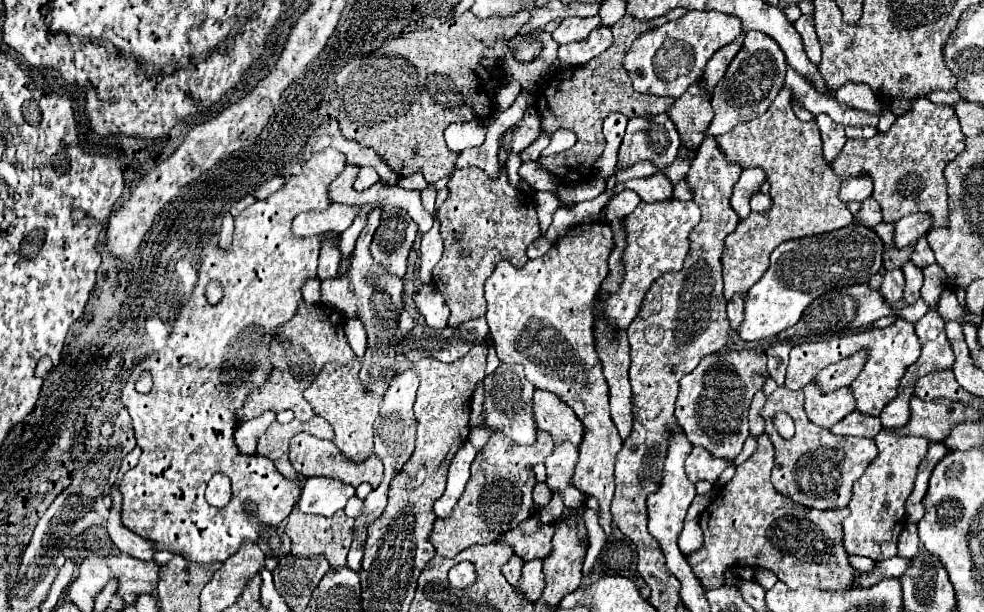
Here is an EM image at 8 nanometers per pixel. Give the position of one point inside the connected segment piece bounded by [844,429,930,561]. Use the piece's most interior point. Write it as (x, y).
(876, 519)

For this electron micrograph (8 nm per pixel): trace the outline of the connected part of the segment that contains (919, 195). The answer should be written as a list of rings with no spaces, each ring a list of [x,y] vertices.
[[[916,99],[912,107],[894,121],[890,131],[878,131],[870,139],[848,139],[840,155],[832,161],[832,169],[842,181],[868,175],[874,183],[872,197],[882,207],[886,223],[922,211],[934,217],[934,227],[946,227],[948,187],[944,169],[966,149],[964,139],[966,137],[952,105],[936,105],[928,99]]]

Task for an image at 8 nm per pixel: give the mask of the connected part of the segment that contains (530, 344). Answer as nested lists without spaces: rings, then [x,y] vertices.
[[[596,221],[596,223],[576,225],[566,237],[556,241],[544,257],[528,261],[522,269],[516,269],[510,261],[500,261],[494,273],[486,281],[486,301],[488,301],[486,321],[490,327],[492,341],[496,345],[498,359],[506,363],[524,365],[526,377],[536,389],[546,389],[546,391],[560,395],[574,409],[574,413],[582,419],[586,433],[580,445],[580,461],[576,463],[576,473],[572,477],[572,483],[582,493],[598,499],[600,525],[606,533],[606,539],[610,539],[612,537],[610,503],[614,497],[614,457],[620,451],[622,439],[610,417],[608,385],[602,375],[600,359],[594,351],[594,335],[592,335],[592,329],[594,329],[592,307],[594,307],[600,283],[608,273],[606,261],[612,249],[612,231],[610,231],[610,225],[606,224],[608,223]]]

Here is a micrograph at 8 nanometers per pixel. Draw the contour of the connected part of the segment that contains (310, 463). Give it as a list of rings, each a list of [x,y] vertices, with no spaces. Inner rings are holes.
[[[298,433],[296,437],[292,437],[292,441],[290,441],[290,463],[302,475],[308,475],[308,477],[332,477],[332,479],[340,479],[342,483],[348,483],[352,487],[358,487],[360,483],[368,481],[376,489],[376,485],[382,481],[382,463],[374,453],[366,461],[354,463],[354,461],[348,461],[332,441],[314,439],[308,433]]]

